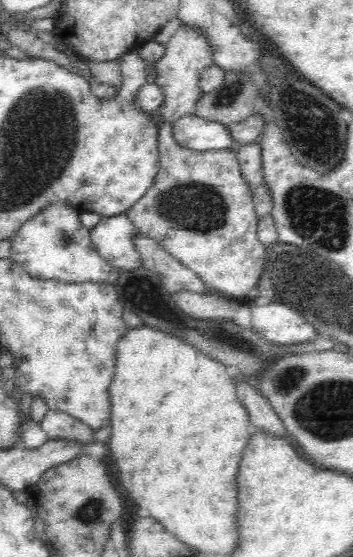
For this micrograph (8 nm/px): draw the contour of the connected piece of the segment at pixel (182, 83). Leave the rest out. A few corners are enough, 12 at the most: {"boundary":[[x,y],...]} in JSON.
{"boundary":[[182,23],[156,63],[163,123],[196,113],[215,62],[204,29]]}

